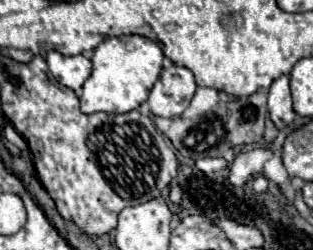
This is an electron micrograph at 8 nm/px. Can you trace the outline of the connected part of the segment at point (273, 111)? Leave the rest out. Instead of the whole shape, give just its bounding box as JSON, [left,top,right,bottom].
[269,75,295,129]

